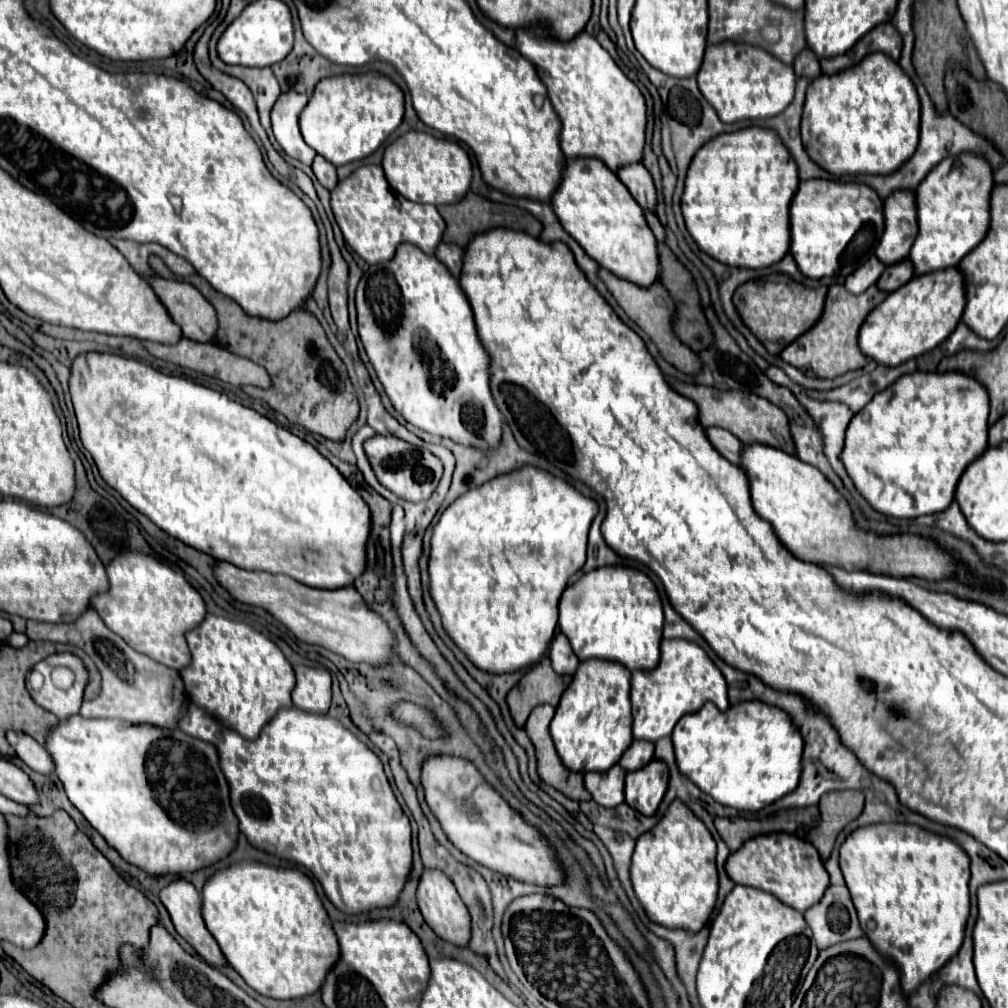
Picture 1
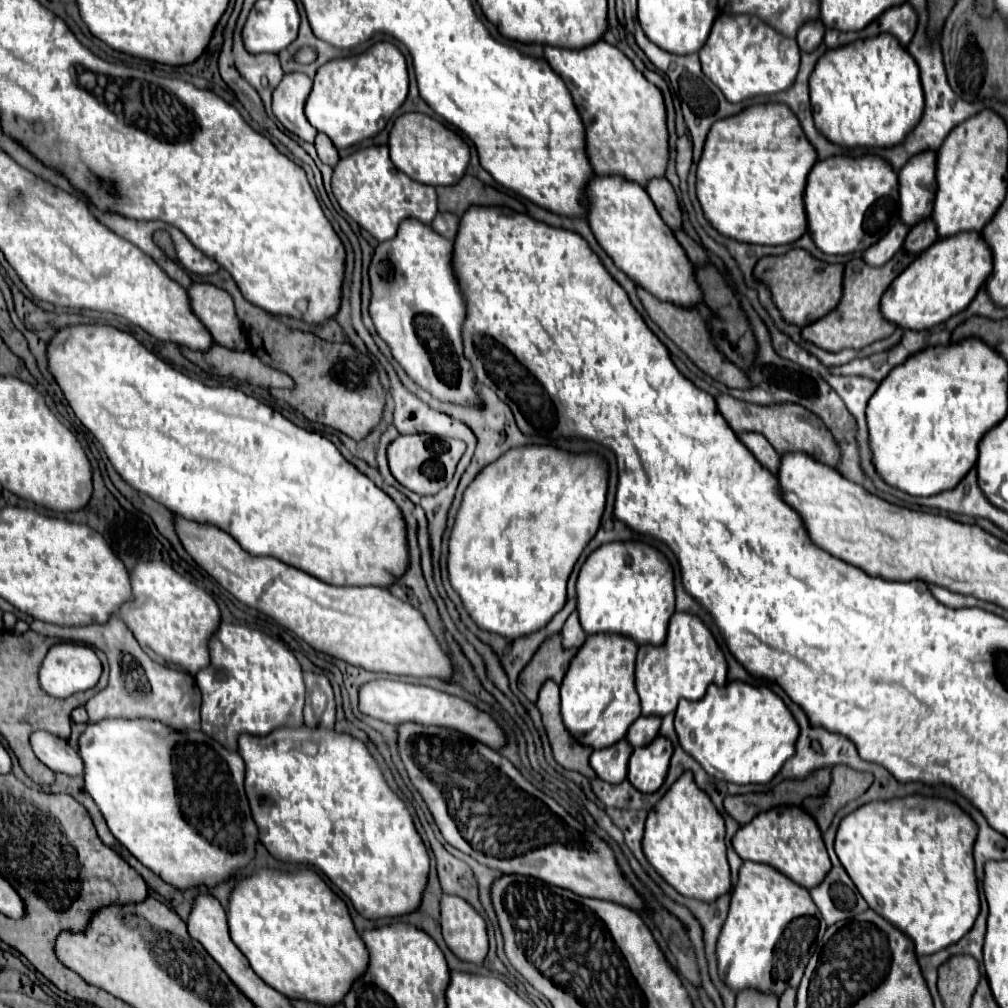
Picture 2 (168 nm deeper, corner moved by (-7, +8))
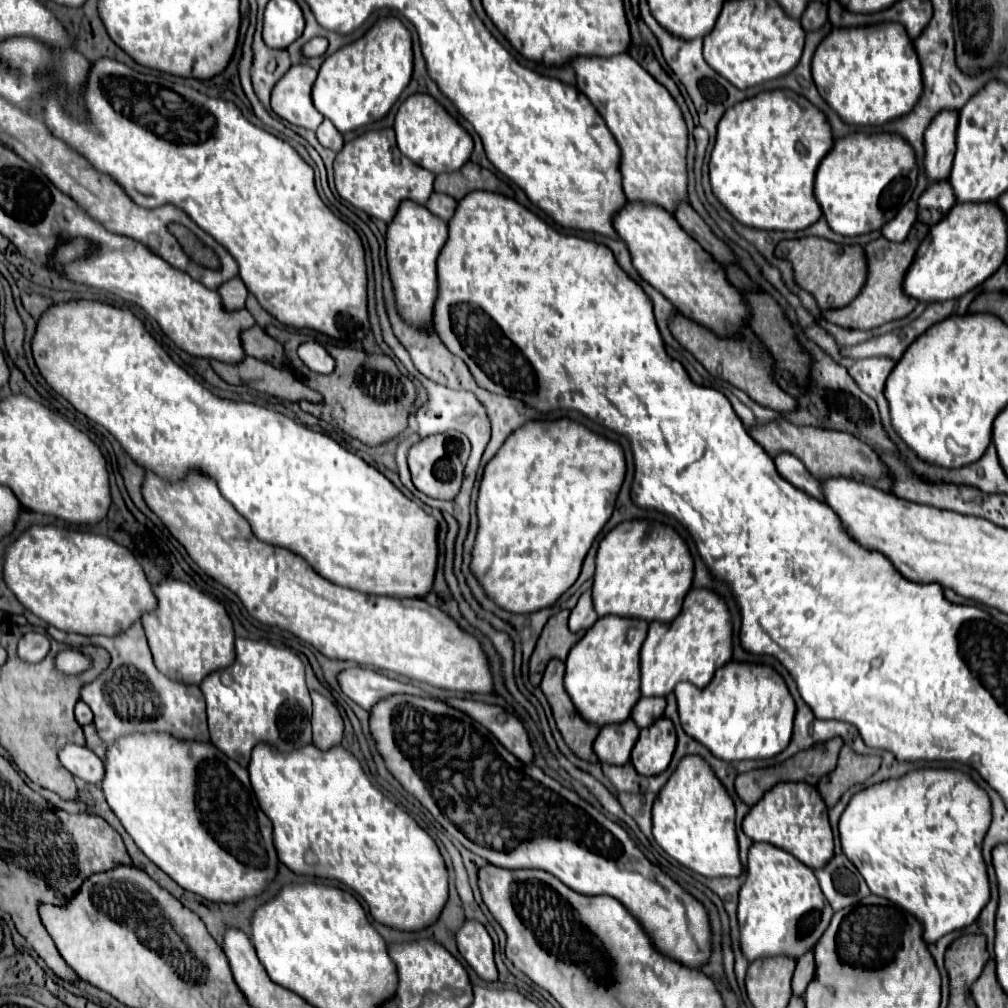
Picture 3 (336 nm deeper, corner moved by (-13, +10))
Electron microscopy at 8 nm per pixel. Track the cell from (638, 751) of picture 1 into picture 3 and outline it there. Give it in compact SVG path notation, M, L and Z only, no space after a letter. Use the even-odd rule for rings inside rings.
M640 698L632 710L632 718L640 728L650 726L654 720L664 716L666 698Z

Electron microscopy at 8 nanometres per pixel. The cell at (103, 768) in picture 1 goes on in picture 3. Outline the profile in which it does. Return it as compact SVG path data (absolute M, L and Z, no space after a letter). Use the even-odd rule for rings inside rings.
M170 734L122 736L106 750L102 790L136 846L184 890L210 902L236 904L238 900L262 894L276 878L278 854L272 840L272 824L260 812L248 770L220 754L210 742L186 742Z

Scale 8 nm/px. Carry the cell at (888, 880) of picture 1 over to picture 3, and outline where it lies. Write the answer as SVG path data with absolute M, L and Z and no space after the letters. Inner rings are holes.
M920 768L914 772L904 774L898 780L884 780L878 784L872 784L860 792L856 792L852 796L852 800L848 802L842 818L840 818L840 842L842 842L842 850L844 854L848 854L848 858L854 862L854 866L858 868L858 872L862 874L862 878L866 880L868 888L878 894L878 896L886 896L888 900L896 902L898 906L902 906L904 910L908 910L910 914L914 914L920 922L924 922L924 940L928 944L940 940L944 934L960 930L968 924L972 924L980 910L986 906L988 898L990 898L990 882L988 882L988 874L986 874L986 864L982 858L982 838L988 832L988 826L992 822L992 802L988 802L988 794L984 788L980 788L968 774L958 772L958 770L948 770L948 768Z

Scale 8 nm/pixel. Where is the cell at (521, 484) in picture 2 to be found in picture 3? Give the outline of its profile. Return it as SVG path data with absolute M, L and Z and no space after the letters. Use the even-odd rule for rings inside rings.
M562 418L556 422L530 420L508 436L508 442L486 464L478 496L478 538L472 552L472 570L488 596L504 610L524 614L552 606L578 578L584 556L612 516L616 496L626 476L620 444Z

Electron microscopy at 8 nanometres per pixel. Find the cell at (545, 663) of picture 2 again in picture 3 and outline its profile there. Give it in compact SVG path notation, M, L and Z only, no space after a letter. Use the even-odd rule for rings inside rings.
M560 610L558 614L554 614L546 622L546 626L540 634L536 650L530 658L530 682L534 686L540 684L548 660L552 656L558 656L560 660L566 660L570 648L582 638L582 632L572 634L568 630L568 614L570 614L570 610Z

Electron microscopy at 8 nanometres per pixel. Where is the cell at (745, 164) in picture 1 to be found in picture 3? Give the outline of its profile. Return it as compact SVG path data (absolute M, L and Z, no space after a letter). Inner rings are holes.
M788 88L760 92L754 98L742 100L728 108L718 124L718 136L710 158L712 190L726 210L746 226L760 230L804 230L822 216L820 204L812 194L812 182L820 160L830 152L832 144L834 138L828 118L804 96Z

